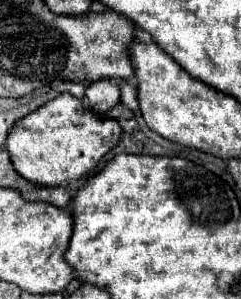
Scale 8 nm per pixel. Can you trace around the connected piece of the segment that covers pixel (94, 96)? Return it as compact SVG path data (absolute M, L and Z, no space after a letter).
M101 79L97 83L91 83L85 91L85 97L89 101L89 107L103 115L107 113L111 107L115 107L119 103L119 97L121 97L121 91L119 91L119 85L109 81L109 79Z

